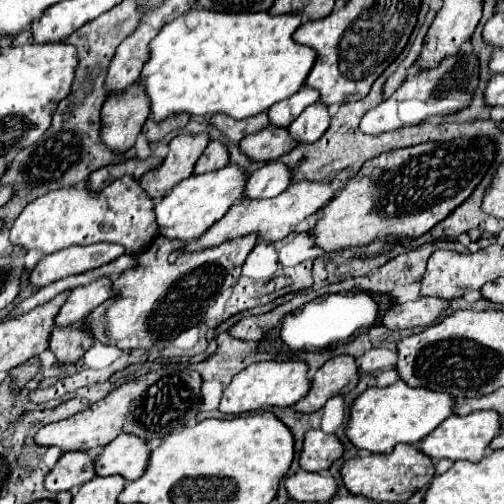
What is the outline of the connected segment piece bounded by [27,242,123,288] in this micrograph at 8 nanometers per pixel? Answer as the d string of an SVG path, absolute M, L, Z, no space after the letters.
M91 244L91 246L75 246L65 248L63 252L55 252L51 256L43 256L37 266L29 272L27 282L31 286L47 286L53 280L61 280L73 274L81 274L93 268L99 268L117 256L123 254L123 246L119 244Z

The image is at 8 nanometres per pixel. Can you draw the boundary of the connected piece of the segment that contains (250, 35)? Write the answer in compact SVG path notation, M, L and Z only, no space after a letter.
M191 8L187 10L183 16L175 18L173 22L165 24L163 30L157 34L155 40L151 40L149 44L149 58L147 58L147 64L143 64L141 68L141 74L139 74L139 84L143 86L145 94L149 96L149 104L151 104L151 120L155 122L161 122L165 120L167 116L173 116L173 114L189 114L189 116L215 116L215 114L225 114L225 116L231 116L233 120L243 120L243 118L249 118L249 116L255 116L255 114L261 114L265 112L269 106L273 106L275 102L281 102L289 96L293 96L305 82L313 62L315 62L315 52L307 46L301 46L297 42L291 40L291 34L297 30L297 26L301 24L301 14L283 14L283 16L273 16L269 12L249 12L249 14L223 14L223 12L211 12L211 10L203 10L203 8Z

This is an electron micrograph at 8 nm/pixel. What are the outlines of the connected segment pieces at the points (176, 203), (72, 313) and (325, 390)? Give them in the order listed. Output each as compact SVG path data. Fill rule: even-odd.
M225 166L215 172L189 176L187 180L179 182L165 198L155 204L155 222L161 230L161 236L167 240L193 240L199 238L213 222L223 216L229 206L233 206L243 196L243 184L247 174L237 166Z
M101 278L97 282L71 290L65 304L61 306L59 314L55 316L55 326L79 324L93 308L97 308L101 302L105 302L111 294L113 294L111 278Z
M341 354L325 362L317 374L313 376L311 392L299 400L293 408L299 412L315 412L323 408L323 404L337 394L351 392L359 382L357 360L349 354Z

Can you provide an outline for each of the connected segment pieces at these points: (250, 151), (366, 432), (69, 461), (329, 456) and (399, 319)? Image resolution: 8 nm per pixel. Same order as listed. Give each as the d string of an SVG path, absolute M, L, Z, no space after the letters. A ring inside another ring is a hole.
M265 128L257 134L249 134L239 144L241 152L247 154L251 162L273 162L283 154L295 148L295 142L289 138L287 128Z
M403 380L387 388L369 388L365 390L351 406L351 420L347 426L349 440L359 450L391 452L395 444L419 444L427 434L431 434L445 418L455 412L457 400L447 392L435 392L427 388L411 388Z
M65 452L55 468L45 478L45 488L51 492L75 490L95 476L95 456L89 452Z
M309 430L305 434L299 464L309 472L325 472L341 456L343 444L335 434L325 434L323 430Z
M421 296L419 300L405 302L401 306L393 306L383 318L381 324L385 324L391 330L403 330L413 326L429 326L433 324L445 310L449 308L449 300L435 298L435 296Z

